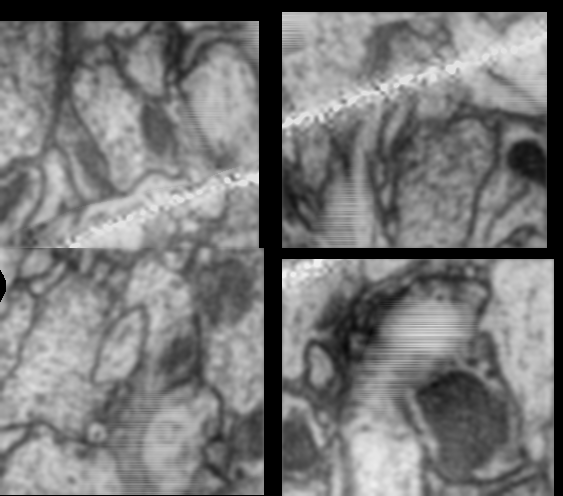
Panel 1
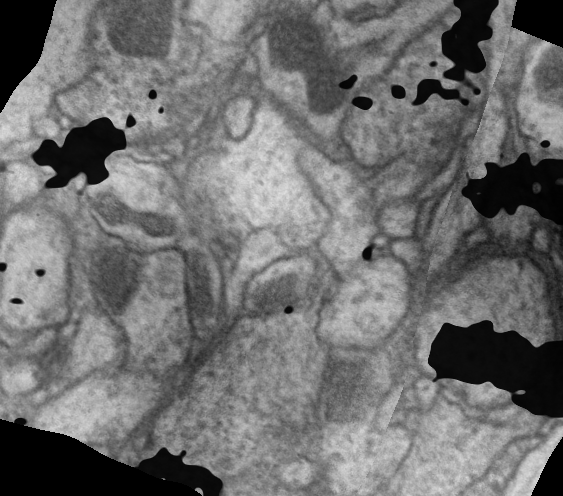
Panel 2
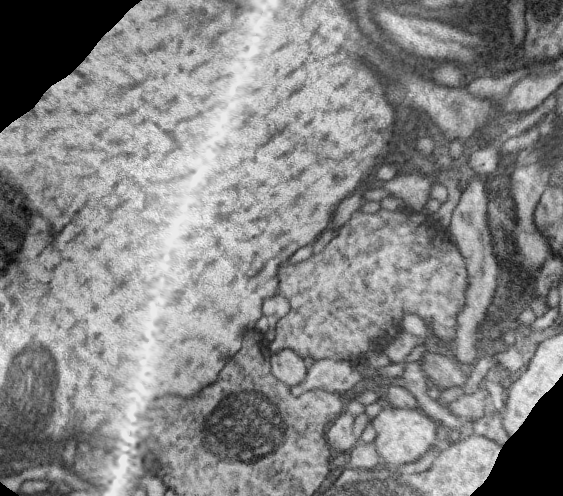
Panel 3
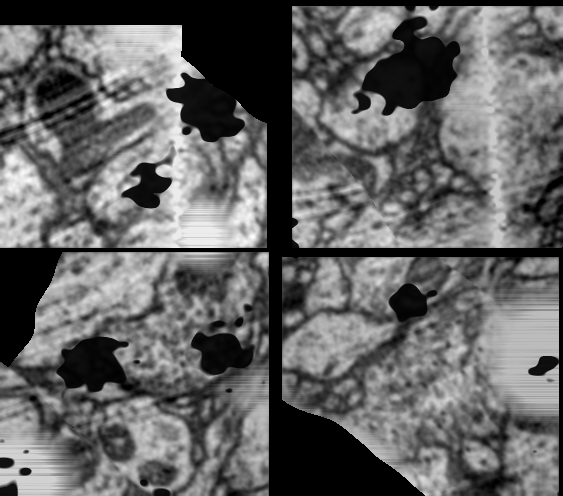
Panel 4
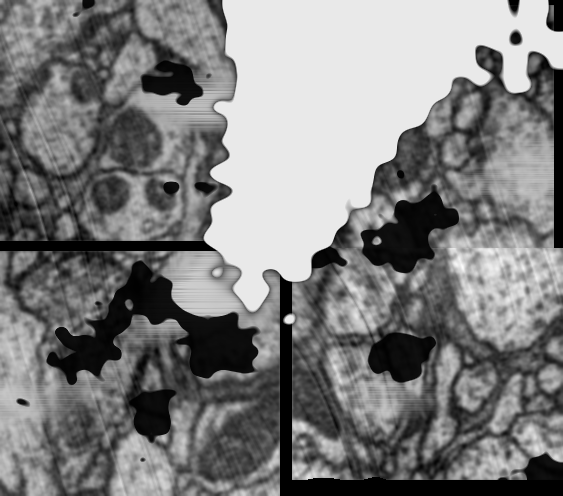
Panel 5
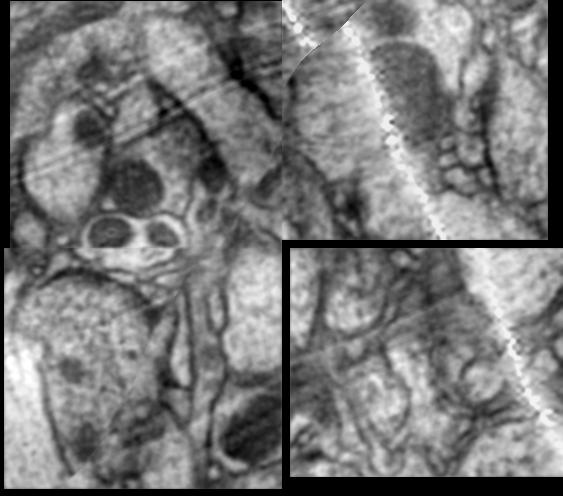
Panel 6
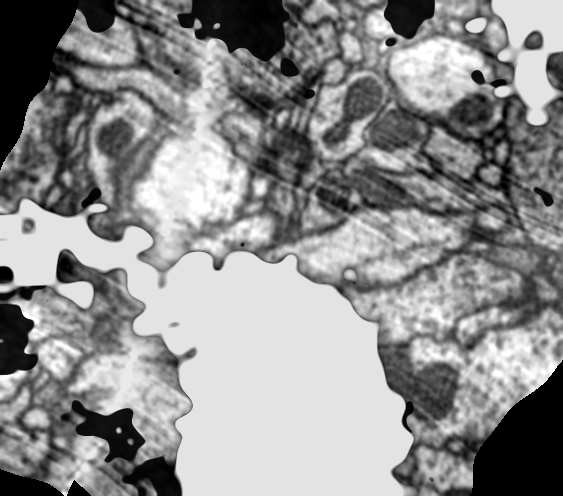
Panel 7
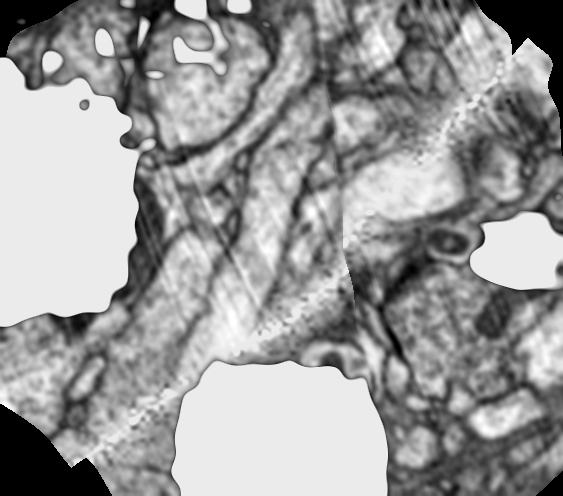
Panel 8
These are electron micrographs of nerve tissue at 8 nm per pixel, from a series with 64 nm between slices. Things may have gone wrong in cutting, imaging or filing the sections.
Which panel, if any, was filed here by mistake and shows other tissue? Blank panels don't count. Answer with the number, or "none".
3

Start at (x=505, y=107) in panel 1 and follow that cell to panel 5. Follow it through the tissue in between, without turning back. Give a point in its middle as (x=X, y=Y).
(x=360, y=305)

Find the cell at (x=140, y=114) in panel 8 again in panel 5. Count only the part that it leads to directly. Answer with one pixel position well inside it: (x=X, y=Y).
(x=463, y=212)

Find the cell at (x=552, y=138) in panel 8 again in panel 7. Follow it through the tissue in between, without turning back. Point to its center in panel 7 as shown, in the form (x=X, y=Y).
(x=62, y=85)

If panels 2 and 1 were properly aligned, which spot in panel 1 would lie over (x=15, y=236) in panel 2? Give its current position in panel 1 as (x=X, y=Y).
(x=254, y=140)

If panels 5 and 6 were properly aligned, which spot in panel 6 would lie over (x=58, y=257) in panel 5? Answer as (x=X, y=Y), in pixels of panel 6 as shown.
(x=50, y=276)

